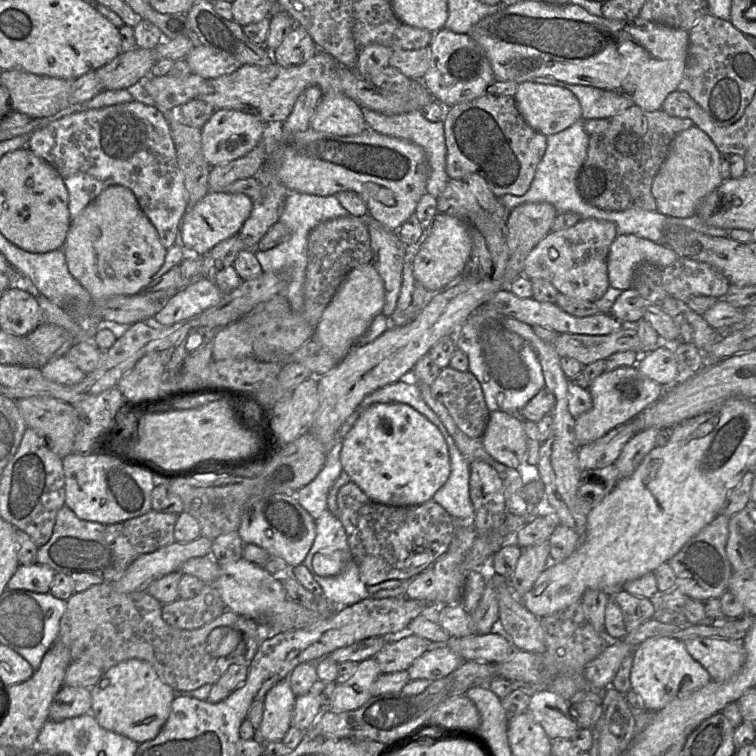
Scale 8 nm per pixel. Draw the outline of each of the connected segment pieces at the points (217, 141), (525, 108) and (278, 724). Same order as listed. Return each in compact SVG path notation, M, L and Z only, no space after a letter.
M231 109L215 110L201 129L203 156L210 167L228 164L251 152L271 128L275 127L248 113Z
M525 81L518 85L513 98L524 121L545 136L561 132L582 120L582 110L577 97L560 86Z
M289 677L279 681L264 696L262 722L257 737L262 742L281 741L288 729L294 711L296 696L293 694Z

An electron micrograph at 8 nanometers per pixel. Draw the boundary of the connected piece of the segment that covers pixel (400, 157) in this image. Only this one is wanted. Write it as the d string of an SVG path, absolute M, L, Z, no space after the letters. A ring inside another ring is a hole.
M309 128L283 142L277 162L277 176L290 192L331 196L344 190L354 191L366 203L369 217L393 232L397 232L415 213L417 203L427 192L429 172L427 156L421 146L370 128L351 136L316 132ZM380 189L391 191L395 200L393 206L376 198Z

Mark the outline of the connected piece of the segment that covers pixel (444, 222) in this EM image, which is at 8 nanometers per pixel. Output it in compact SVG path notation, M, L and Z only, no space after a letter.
M437 213L428 229L428 237L421 244L413 260L413 275L417 283L428 291L439 291L455 278L462 277L470 257L472 242L467 224L454 216Z

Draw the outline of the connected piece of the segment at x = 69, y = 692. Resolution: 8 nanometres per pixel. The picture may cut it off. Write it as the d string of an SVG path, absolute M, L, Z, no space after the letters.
M63 686L55 695L49 709L49 720L63 721L91 712L90 688Z

